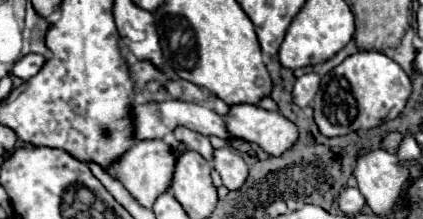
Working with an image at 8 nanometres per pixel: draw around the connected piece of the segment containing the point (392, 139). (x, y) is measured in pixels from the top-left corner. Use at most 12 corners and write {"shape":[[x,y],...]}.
{"shape":[[387,133],[381,149],[397,153],[403,133]]}

